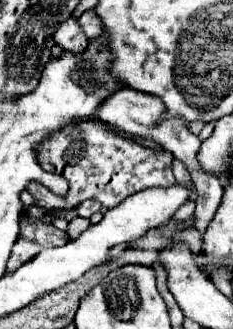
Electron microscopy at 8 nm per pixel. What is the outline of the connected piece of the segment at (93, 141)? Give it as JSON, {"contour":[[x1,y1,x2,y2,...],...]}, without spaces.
{"contour":[[81,122,63,126,51,136,47,136,43,142,39,142,35,146,35,152,43,170,69,176,71,186,69,194,63,198,55,196,41,184,33,182,31,186,27,186,27,190,33,194,35,206,43,210,55,208,71,210,77,208,87,198,101,202,105,208,115,208,131,194,137,194,147,188,169,188,175,184,175,176,171,170,173,156,167,150,163,150,163,154,155,154,155,150,147,150,137,142,121,138,99,122]]}

